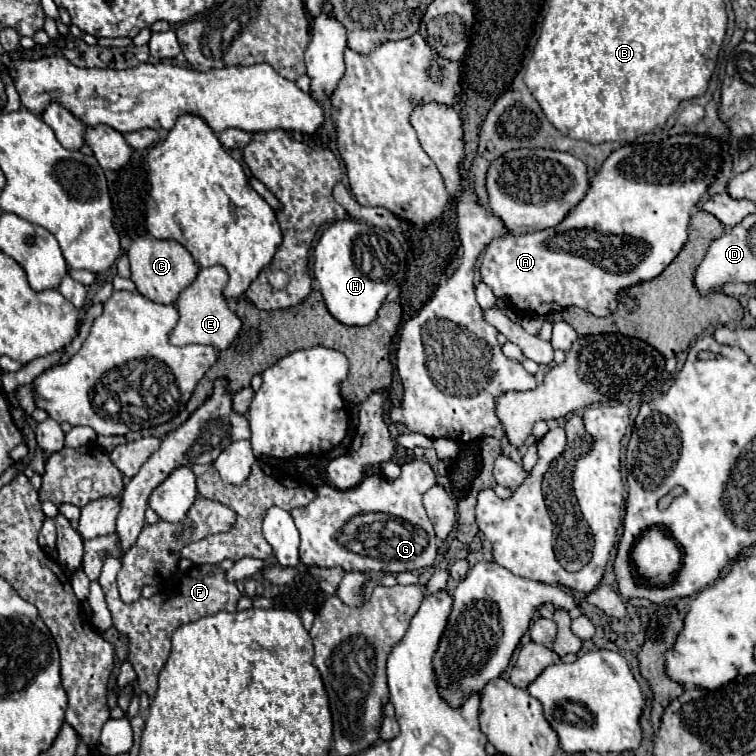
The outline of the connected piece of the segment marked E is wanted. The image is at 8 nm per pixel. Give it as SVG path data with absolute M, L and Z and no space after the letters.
M214 265L208 269L200 269L198 277L188 285L176 299L176 309L180 319L170 333L170 343L184 347L184 345L212 345L214 349L226 349L240 331L240 319L228 309L226 299L222 297L222 289L228 281L228 273L224 267Z

